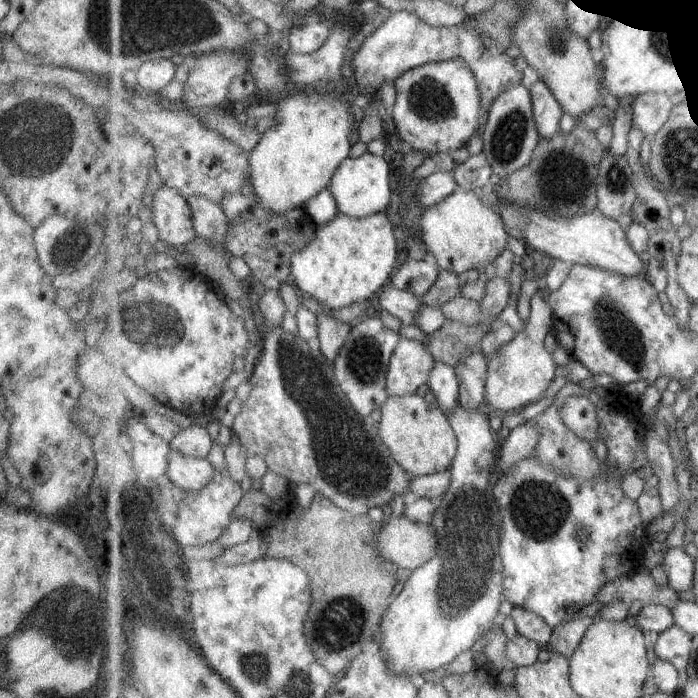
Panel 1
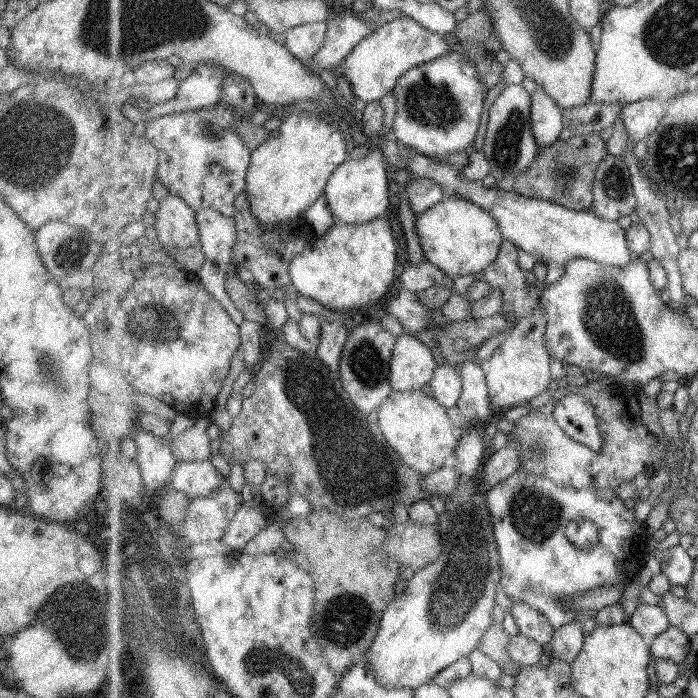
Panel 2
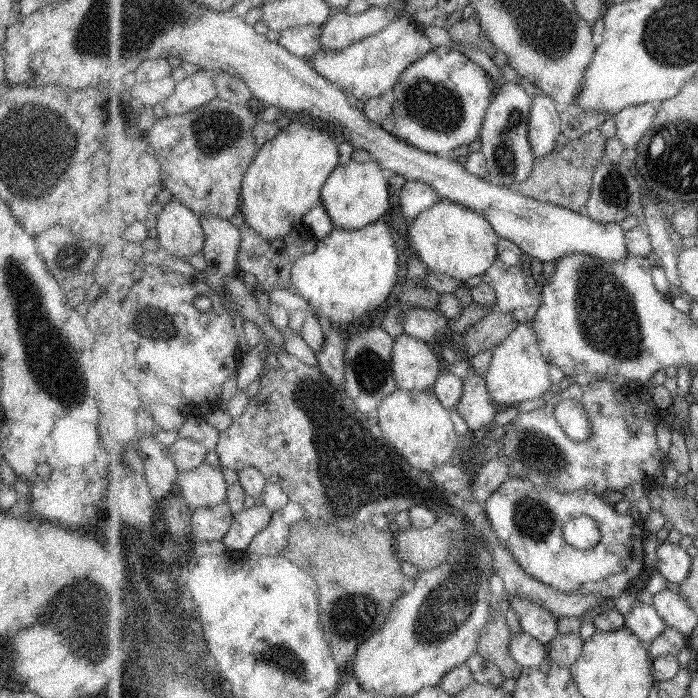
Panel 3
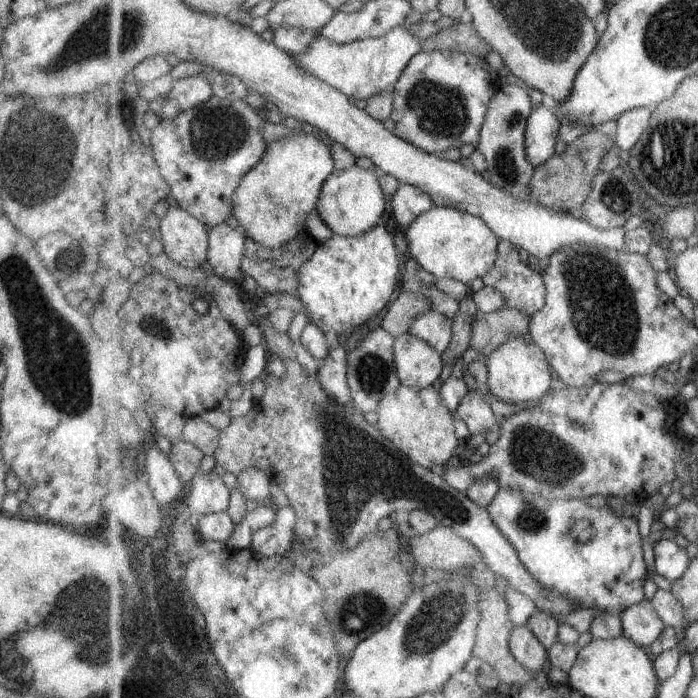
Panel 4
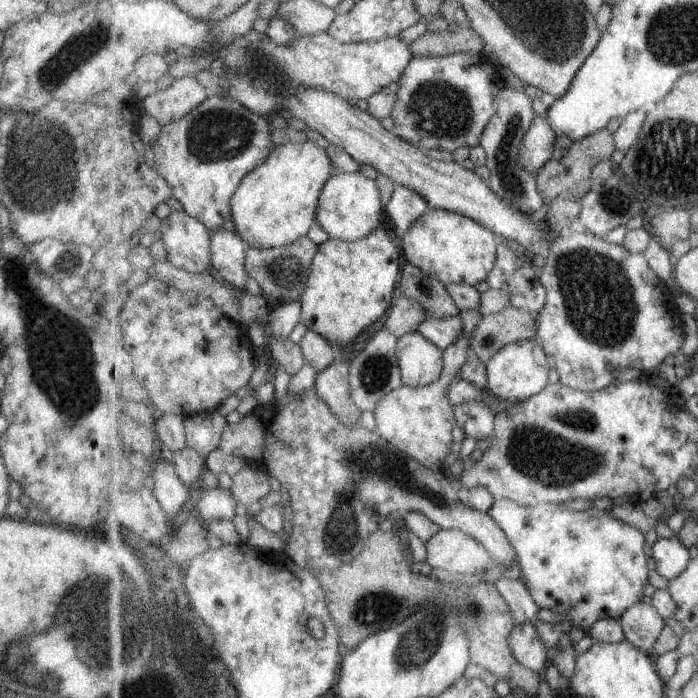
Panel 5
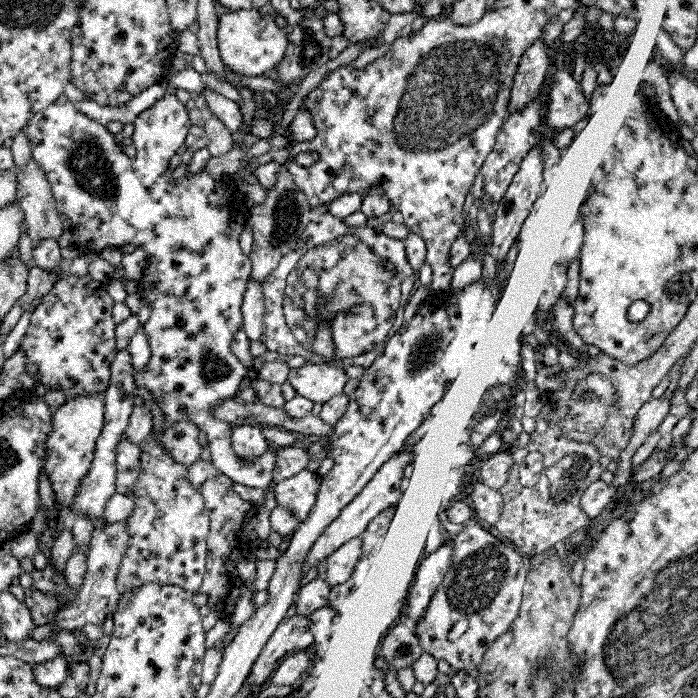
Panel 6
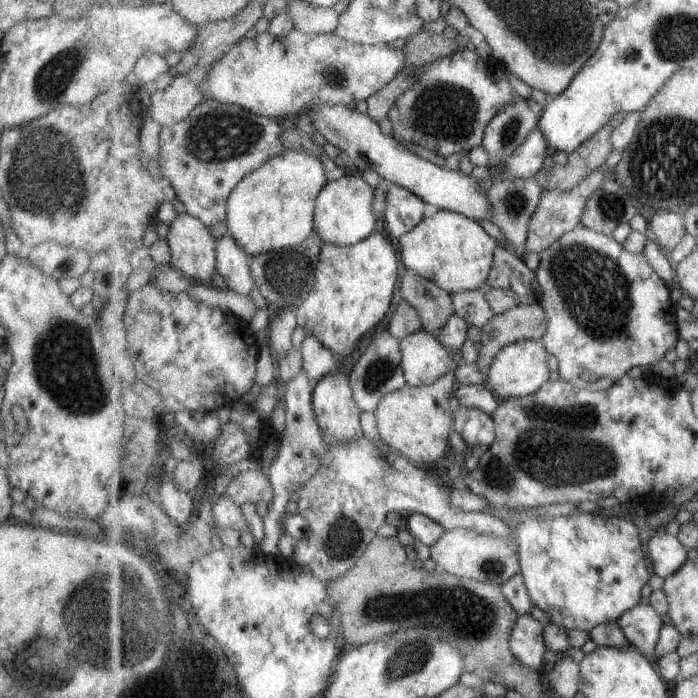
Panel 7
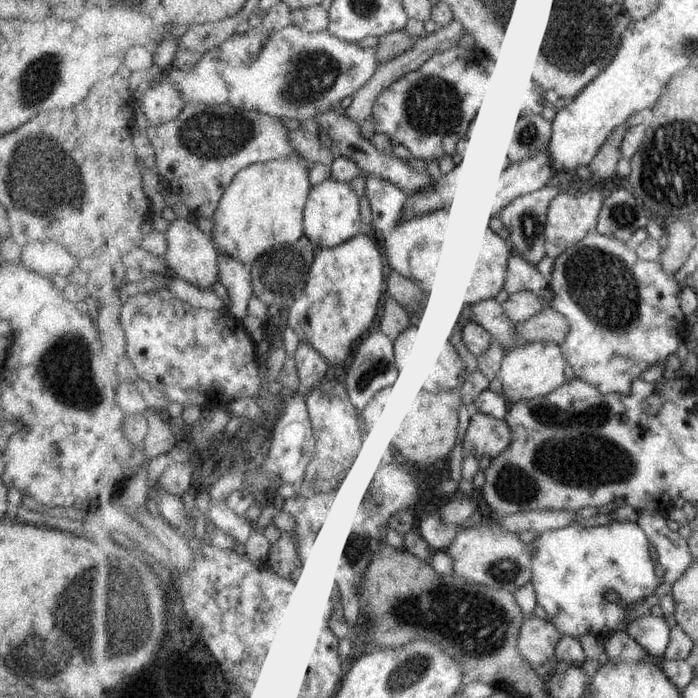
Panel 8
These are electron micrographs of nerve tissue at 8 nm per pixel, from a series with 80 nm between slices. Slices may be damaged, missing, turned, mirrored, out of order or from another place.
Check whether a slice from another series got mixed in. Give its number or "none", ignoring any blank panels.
6

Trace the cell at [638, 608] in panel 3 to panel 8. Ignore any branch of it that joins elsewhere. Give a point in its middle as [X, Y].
[652, 632]

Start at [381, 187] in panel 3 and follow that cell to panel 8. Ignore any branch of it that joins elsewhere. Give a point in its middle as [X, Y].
[333, 216]

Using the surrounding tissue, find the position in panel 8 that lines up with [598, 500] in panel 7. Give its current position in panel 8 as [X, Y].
[608, 504]

